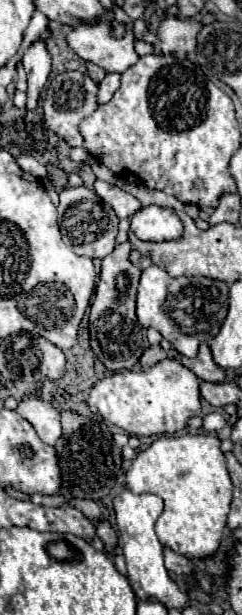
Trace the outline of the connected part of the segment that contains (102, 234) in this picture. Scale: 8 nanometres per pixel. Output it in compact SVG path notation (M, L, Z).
M85 186L79 188L63 188L59 192L59 228L67 246L73 248L75 254L89 256L89 258L105 258L115 248L119 218L115 210L101 202L97 194Z

